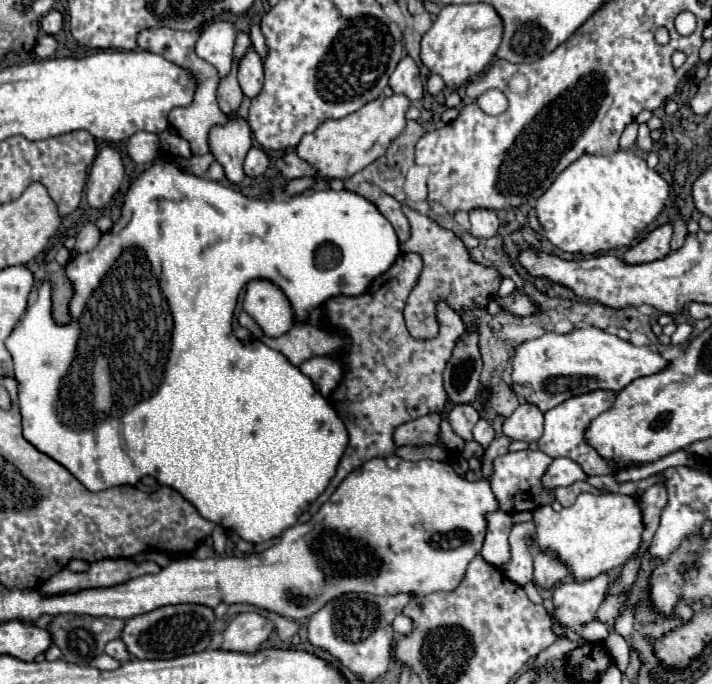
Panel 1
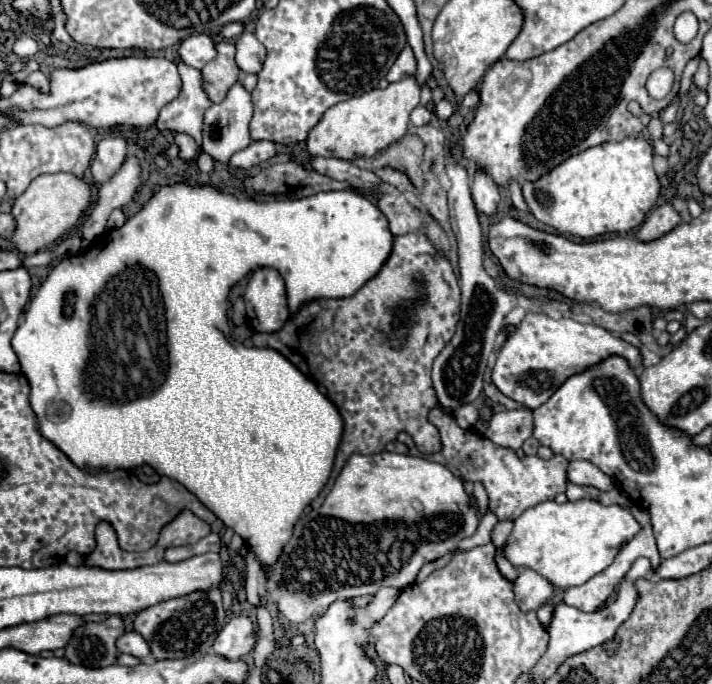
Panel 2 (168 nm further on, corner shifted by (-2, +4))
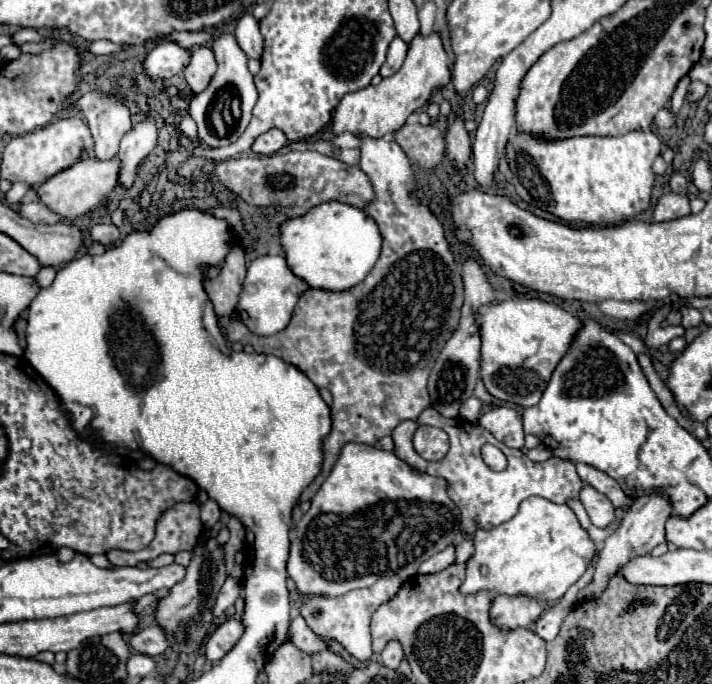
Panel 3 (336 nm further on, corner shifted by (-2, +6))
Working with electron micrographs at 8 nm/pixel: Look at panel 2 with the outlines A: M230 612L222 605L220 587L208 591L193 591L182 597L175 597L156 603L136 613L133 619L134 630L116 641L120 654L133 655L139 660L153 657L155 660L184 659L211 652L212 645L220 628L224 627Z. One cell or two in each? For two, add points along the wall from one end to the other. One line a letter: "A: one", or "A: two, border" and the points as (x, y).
A: two, border (133, 630), (146, 641), (151, 656)

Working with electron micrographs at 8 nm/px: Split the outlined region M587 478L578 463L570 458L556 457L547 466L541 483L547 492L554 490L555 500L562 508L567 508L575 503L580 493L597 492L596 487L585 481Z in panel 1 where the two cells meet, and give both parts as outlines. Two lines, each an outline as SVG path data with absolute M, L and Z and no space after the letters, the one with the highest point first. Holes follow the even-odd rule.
M556 457L547 466L545 474L542 475L541 483L547 492L566 487L577 481L586 480L588 477L583 469L570 458Z
M585 480L577 481L566 487L557 487L554 490L555 500L562 505L562 508L570 507L577 500L577 496L583 492L597 492L596 487L591 486Z

